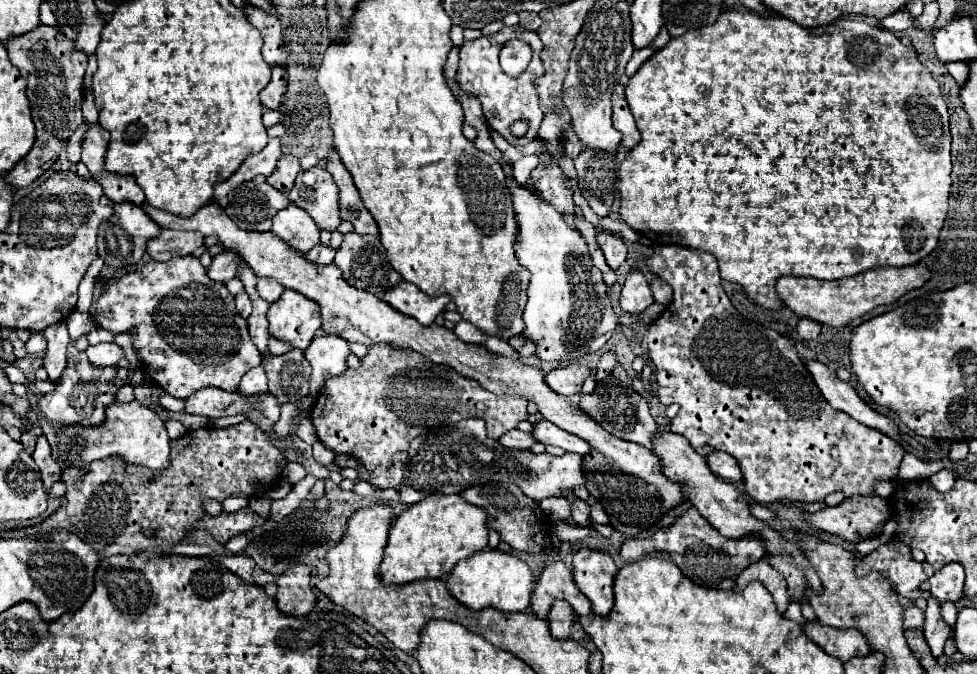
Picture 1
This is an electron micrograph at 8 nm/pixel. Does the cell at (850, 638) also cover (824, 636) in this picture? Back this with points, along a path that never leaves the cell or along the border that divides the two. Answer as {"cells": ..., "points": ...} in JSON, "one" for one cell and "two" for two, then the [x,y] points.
{"cells":"one","points":[[838,633]]}

